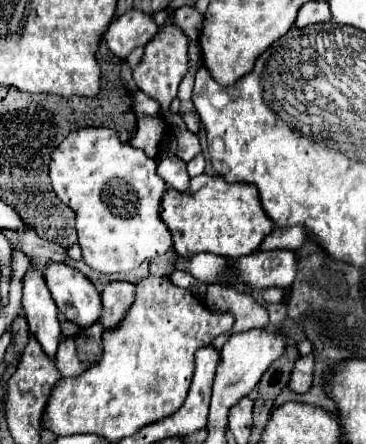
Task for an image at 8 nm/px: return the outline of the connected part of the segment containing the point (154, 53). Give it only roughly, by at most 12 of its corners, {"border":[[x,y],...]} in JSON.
{"border":[[166,23],[134,83],[168,109],[188,73],[188,37]]}

